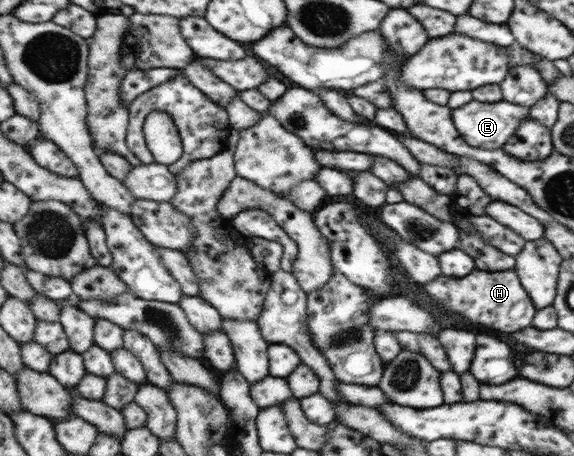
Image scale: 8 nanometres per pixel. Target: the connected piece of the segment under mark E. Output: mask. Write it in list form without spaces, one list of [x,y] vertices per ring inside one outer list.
[[[472,99],[468,104],[452,110],[454,126],[460,137],[474,148],[484,150],[496,150],[503,146],[514,136],[517,128],[525,118],[529,118],[529,108],[508,101],[496,102],[496,104],[480,104]]]

